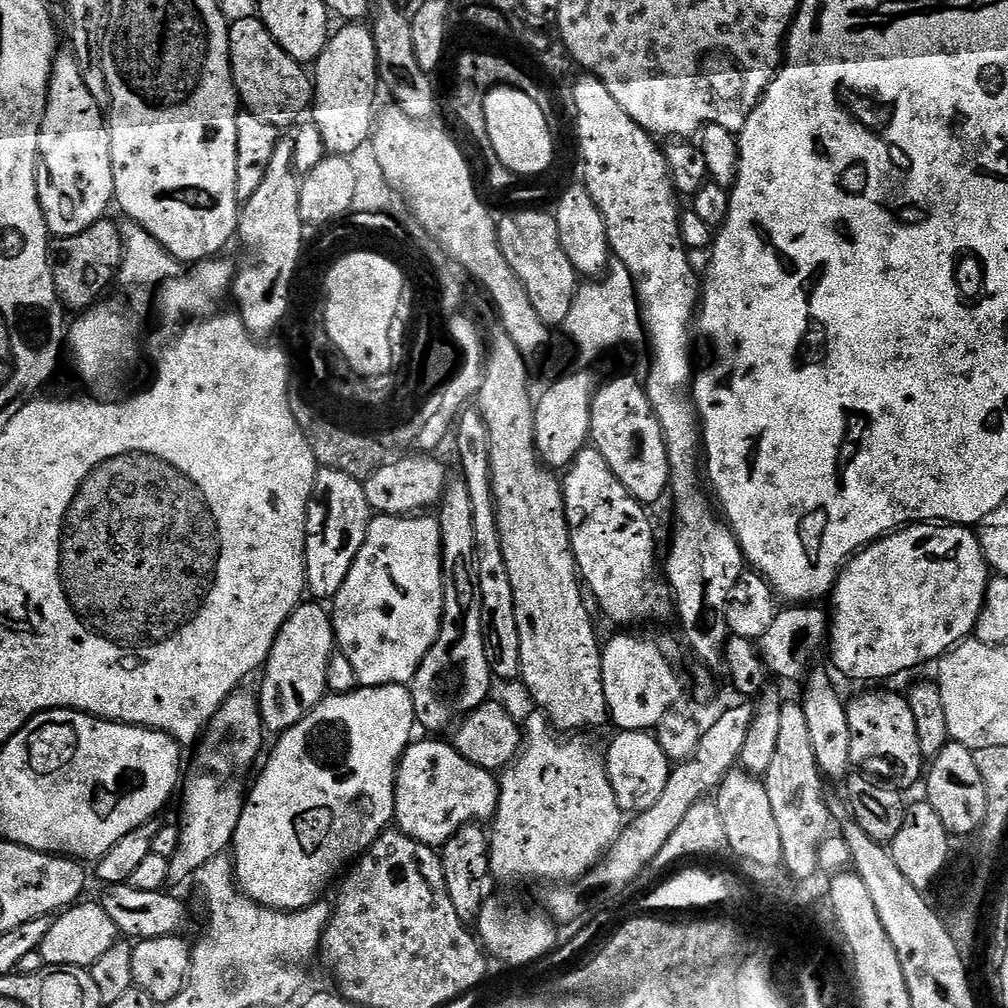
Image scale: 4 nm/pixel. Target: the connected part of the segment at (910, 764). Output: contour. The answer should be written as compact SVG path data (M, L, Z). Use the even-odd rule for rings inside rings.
M872 692L869 696L860 696L853 704L847 705L848 725L850 726L850 758L853 765L859 766L863 760L893 760L900 767L901 789L912 788L916 779L921 779L926 768L922 750L918 746L918 730L914 727L914 714L910 710L907 699L896 692Z

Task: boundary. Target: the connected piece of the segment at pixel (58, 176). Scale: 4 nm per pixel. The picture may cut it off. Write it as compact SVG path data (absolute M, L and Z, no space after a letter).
M61 51L52 62L52 76L48 80L48 99L43 101L38 138L38 160L48 171L48 180L41 179L36 185L40 195L40 205L44 211L44 221L53 237L63 238L82 234L94 222L105 219L104 212L114 204L114 170L110 154L110 138L105 113L102 106L90 94L80 73L80 64L71 51Z

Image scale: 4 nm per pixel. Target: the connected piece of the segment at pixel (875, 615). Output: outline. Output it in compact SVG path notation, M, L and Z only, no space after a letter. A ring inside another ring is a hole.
M917 522L905 527L889 532L881 540L875 540L873 544L868 544L860 549L840 572L840 577L836 580L830 593L832 600L832 612L830 608L830 648L832 644L832 664L844 676L849 676L852 680L888 680L891 676L896 676L899 672L904 672L907 668L916 668L919 664L928 664L939 661L955 648L962 640L967 640L975 633L976 623L979 620L979 612L983 608L984 595L987 593L990 581L990 567L988 559L984 556L984 551L980 545L979 535L971 527L963 524L945 524L943 522Z

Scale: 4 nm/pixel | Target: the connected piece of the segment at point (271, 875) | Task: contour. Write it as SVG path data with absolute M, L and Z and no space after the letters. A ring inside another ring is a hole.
M357 690L329 695L318 702L314 710L310 710L287 732L279 733L276 749L264 768L264 773L256 780L256 789L249 791L246 796L244 813L240 819L240 828L236 832L234 841L234 863L236 865L236 883L251 900L256 900L268 908L281 910L295 910L298 908L313 907L314 902L321 899L320 891L328 884L328 876L336 872L336 868L345 867L344 860L355 862L369 844L376 841L376 837L386 831L384 820L391 821L394 816L394 773L400 767L400 757L408 749L410 737L408 731L417 727L414 714L414 702L409 693L404 690Z

